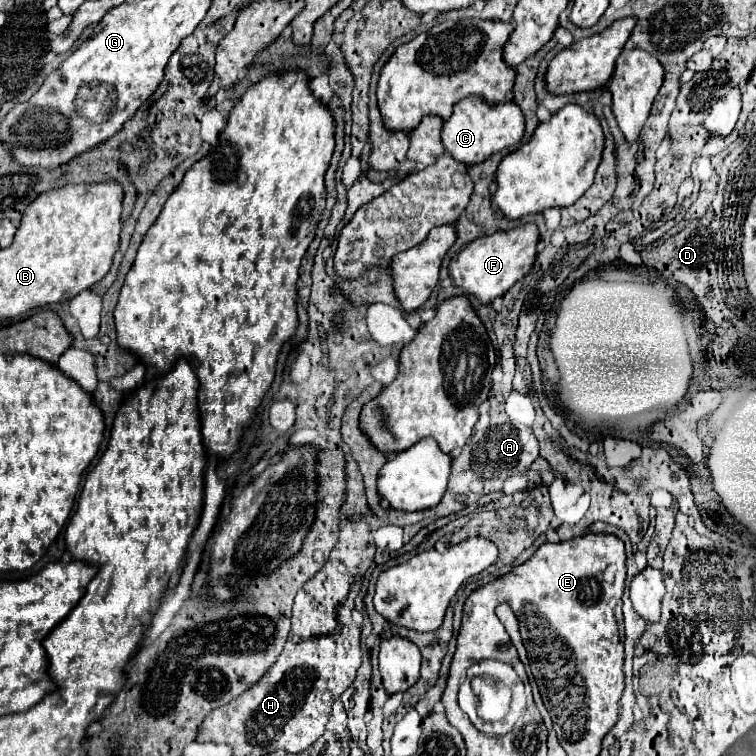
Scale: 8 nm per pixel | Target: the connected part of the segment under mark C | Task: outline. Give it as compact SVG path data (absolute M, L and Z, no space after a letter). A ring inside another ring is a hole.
M465 98L453 106L453 114L447 122L443 122L441 128L441 142L445 150L457 160L467 166L485 162L491 154L511 148L519 144L523 138L525 118L521 118L521 110L513 106L513 102L497 104L497 106L485 106L481 98Z

